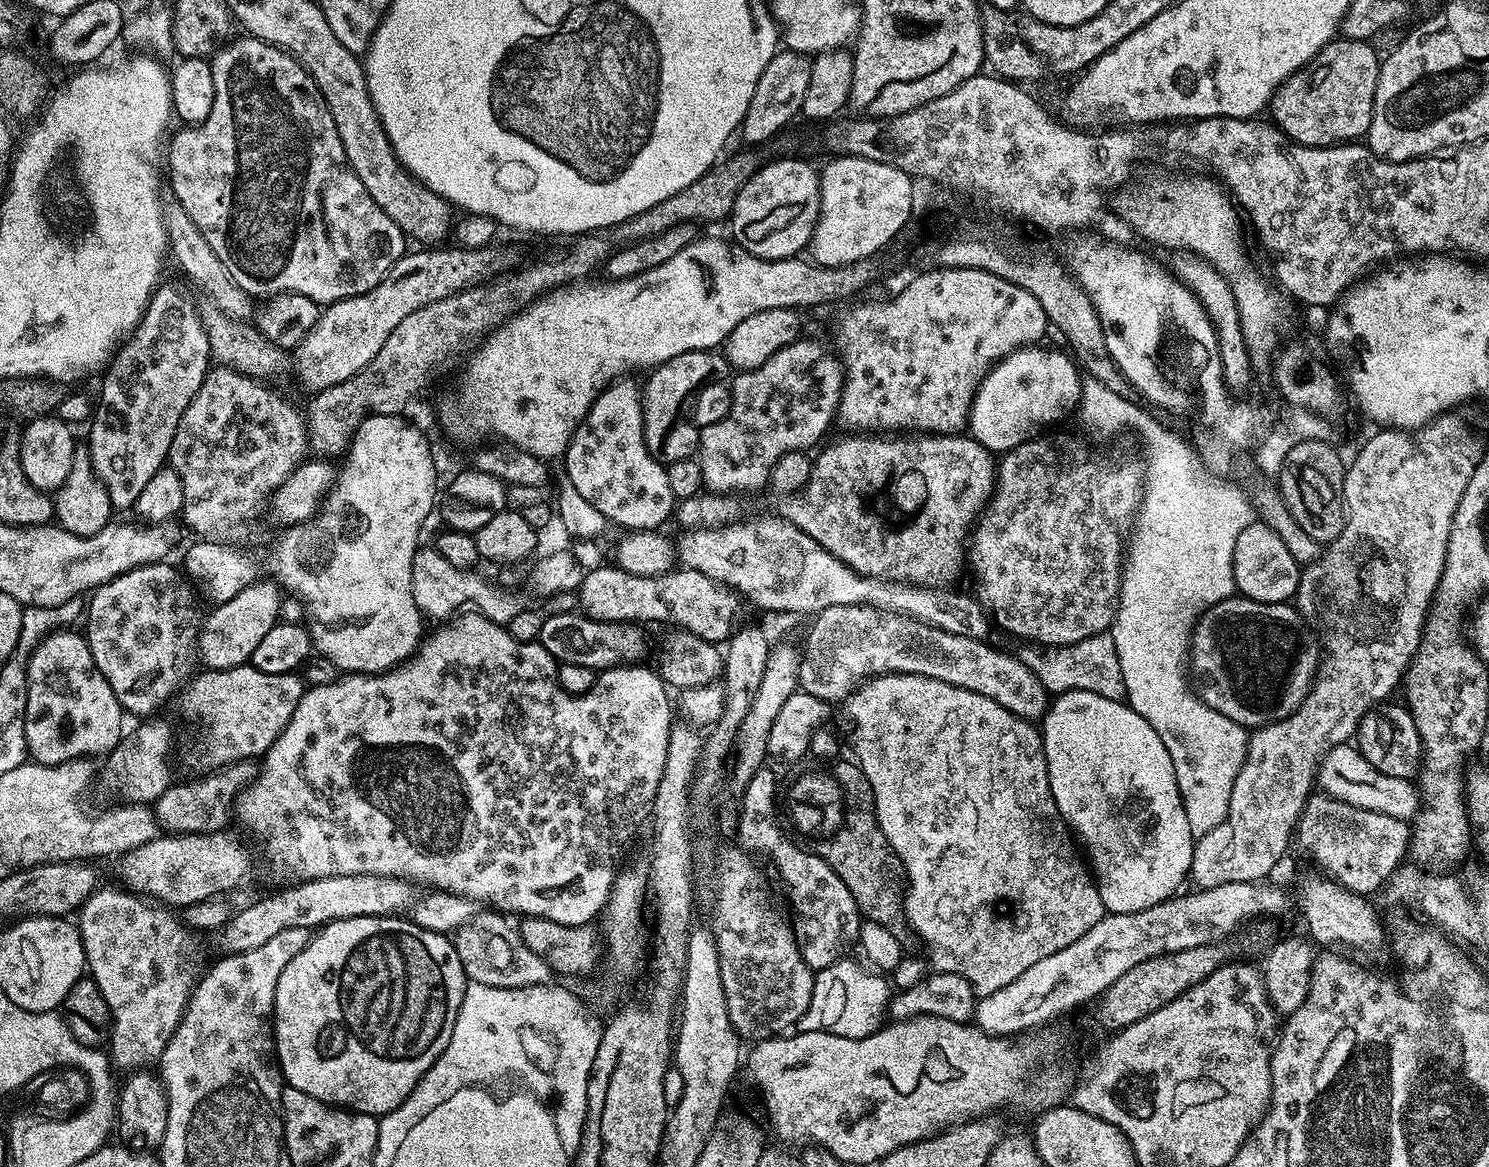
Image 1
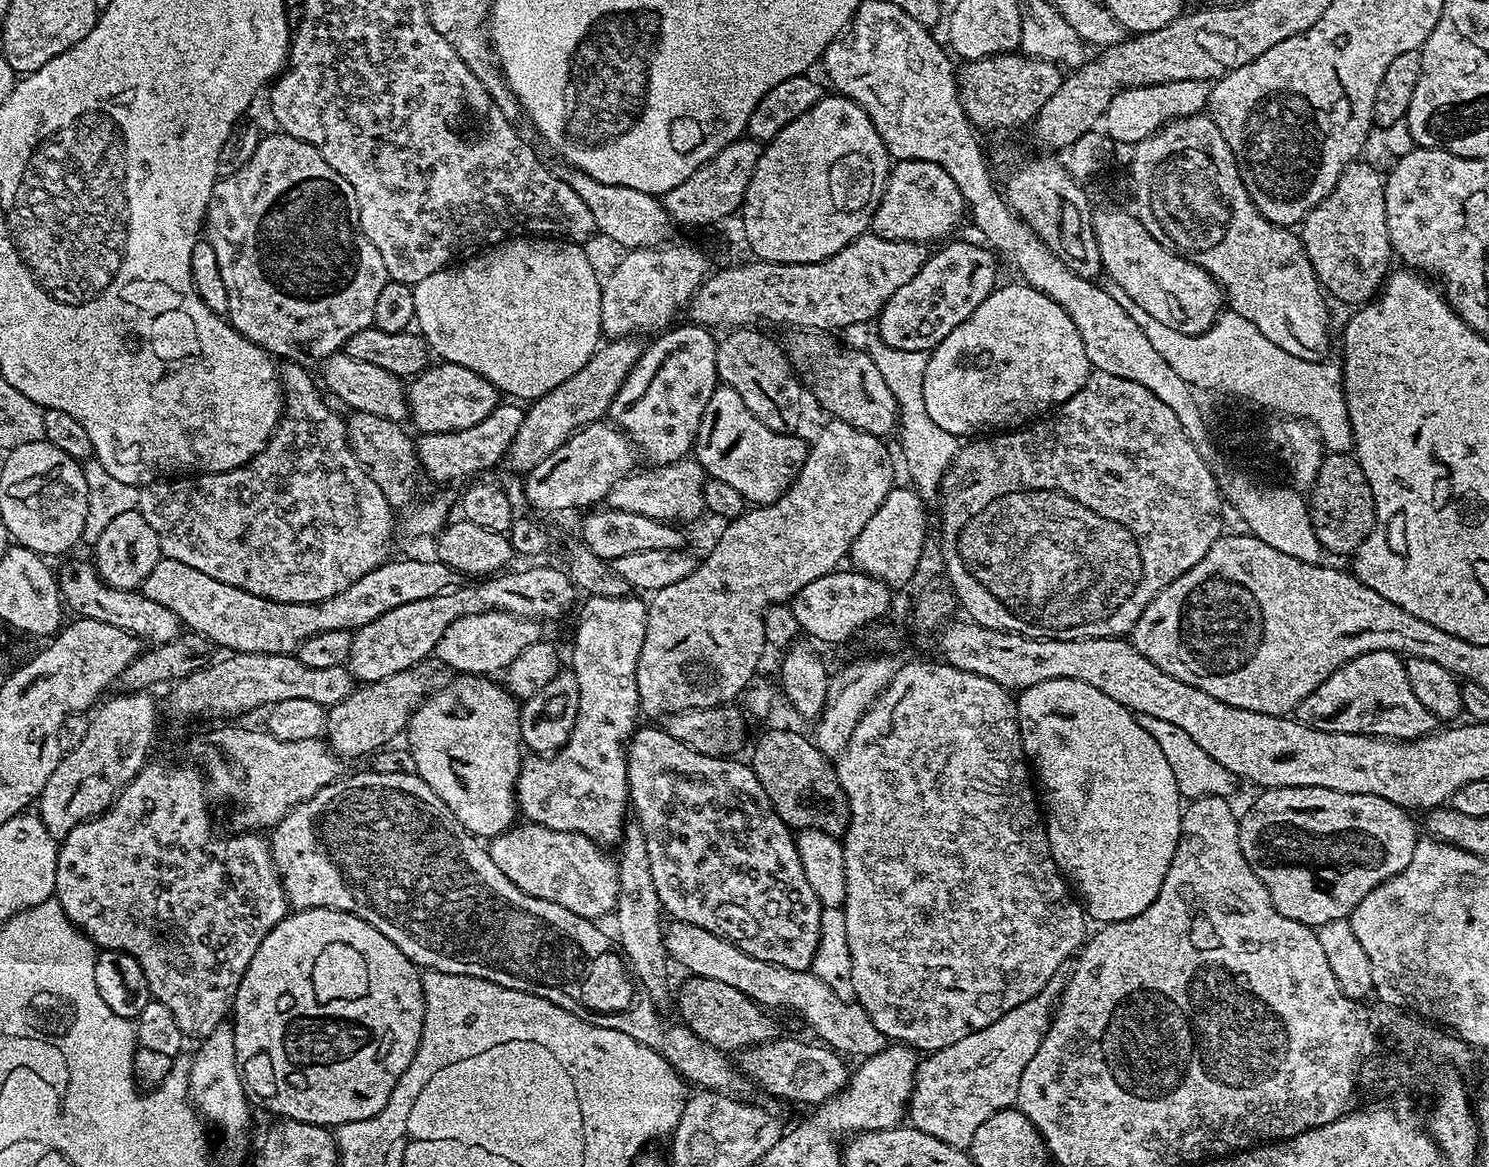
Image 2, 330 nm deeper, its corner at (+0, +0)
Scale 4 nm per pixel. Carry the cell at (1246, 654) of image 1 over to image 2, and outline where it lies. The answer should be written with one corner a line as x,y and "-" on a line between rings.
1395,652
1362,654
1343,664
1337,672
1326,678
1326,682
1322,682
1322,686
1318,686
1318,690
1311,692
1302,701
1298,709
1298,719
1300,723
1314,730
1363,736
1387,736
1394,740
1417,740
1420,736
1432,735
1438,728
1434,713
1426,710
1426,706
1418,702
1414,690
1410,690
1410,678
1405,661

